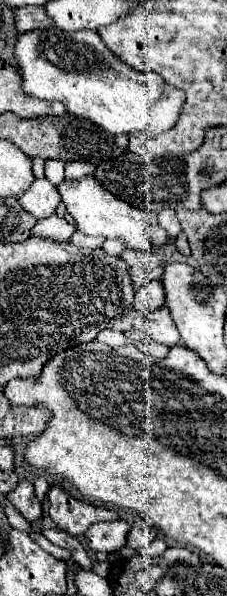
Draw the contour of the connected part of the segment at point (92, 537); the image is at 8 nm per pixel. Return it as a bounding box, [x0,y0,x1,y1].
[85,519,131,553]

